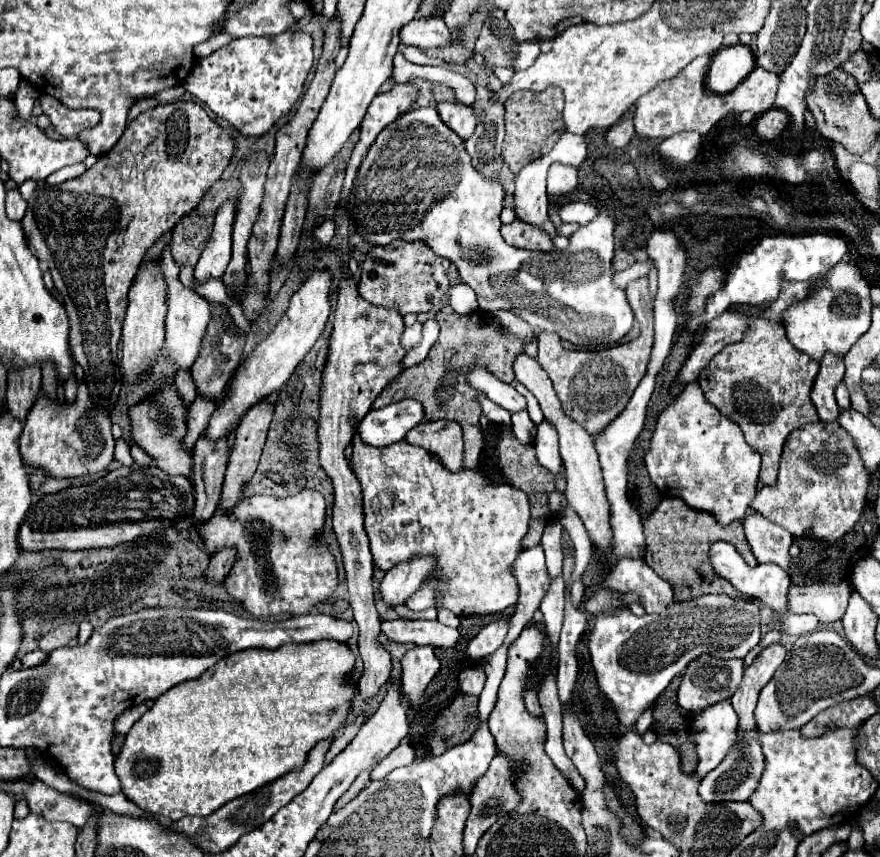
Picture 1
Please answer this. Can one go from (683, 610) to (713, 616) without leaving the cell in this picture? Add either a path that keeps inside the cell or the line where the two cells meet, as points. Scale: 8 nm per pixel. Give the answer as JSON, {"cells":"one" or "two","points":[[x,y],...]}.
{"cells":"one","points":[[698,616]]}

